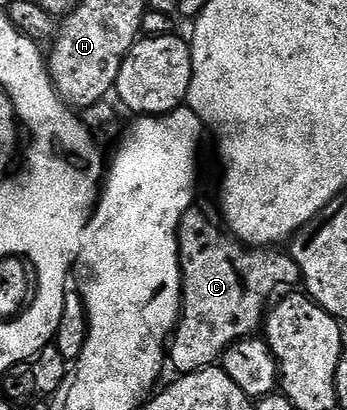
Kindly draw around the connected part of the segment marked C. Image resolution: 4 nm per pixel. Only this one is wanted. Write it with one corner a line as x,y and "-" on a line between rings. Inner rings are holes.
187,218
179,226
177,241
181,255
181,319
167,345
167,360
174,373
199,372
214,367
226,350
237,340
246,340
262,327
267,315
265,280
282,280
285,284
298,283
301,271
292,255
268,247
248,247
234,238
220,223
213,220

